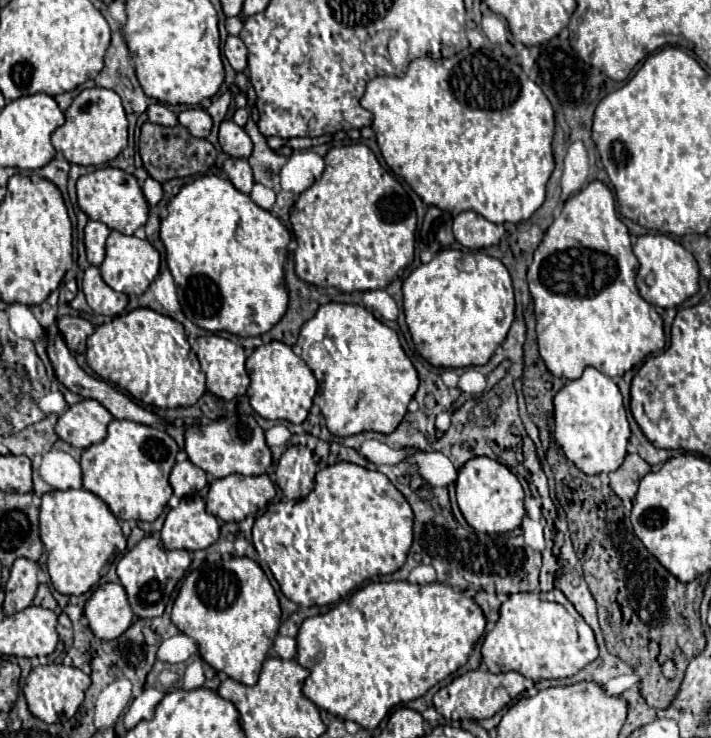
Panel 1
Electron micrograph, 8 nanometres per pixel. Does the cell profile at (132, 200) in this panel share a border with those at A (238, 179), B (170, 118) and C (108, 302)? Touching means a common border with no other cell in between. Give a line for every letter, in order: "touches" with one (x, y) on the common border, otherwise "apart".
A: apart
B: apart
C: apart

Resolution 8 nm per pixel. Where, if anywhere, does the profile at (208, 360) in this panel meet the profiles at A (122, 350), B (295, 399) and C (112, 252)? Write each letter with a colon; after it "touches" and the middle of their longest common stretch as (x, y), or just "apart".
A: touches (200, 368)
B: touches (246, 370)
C: apart

